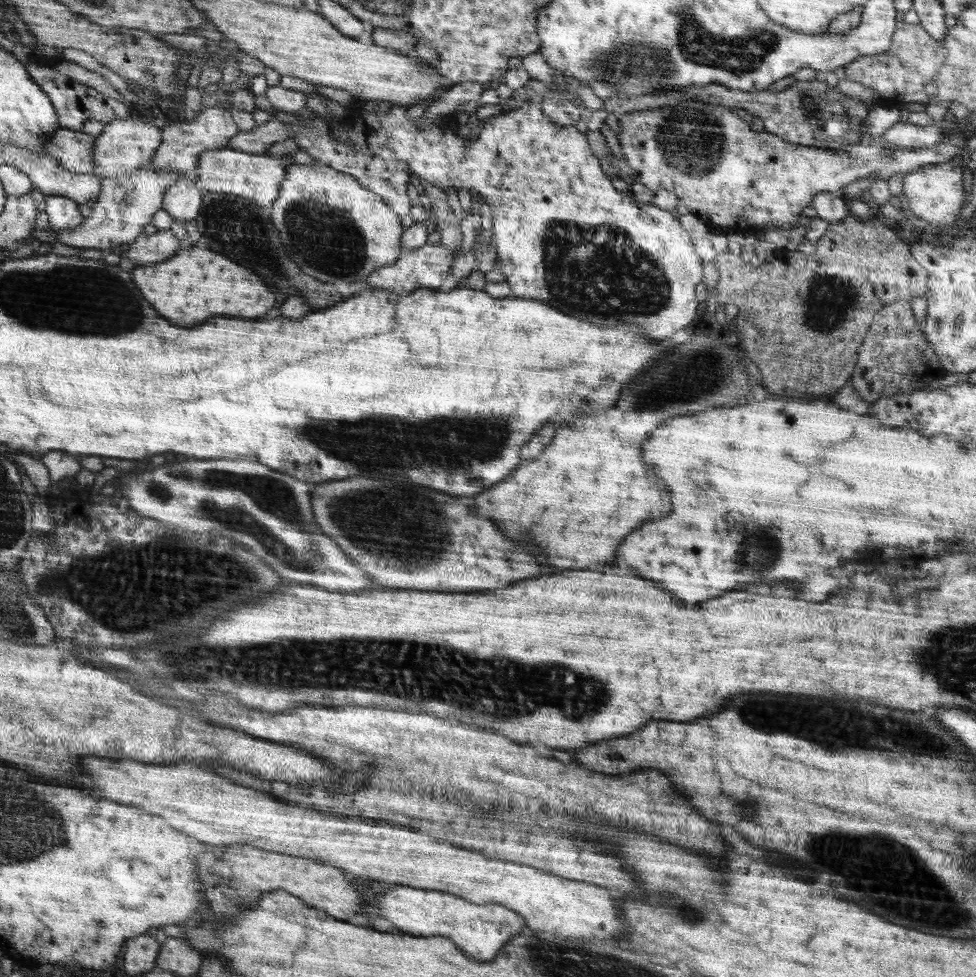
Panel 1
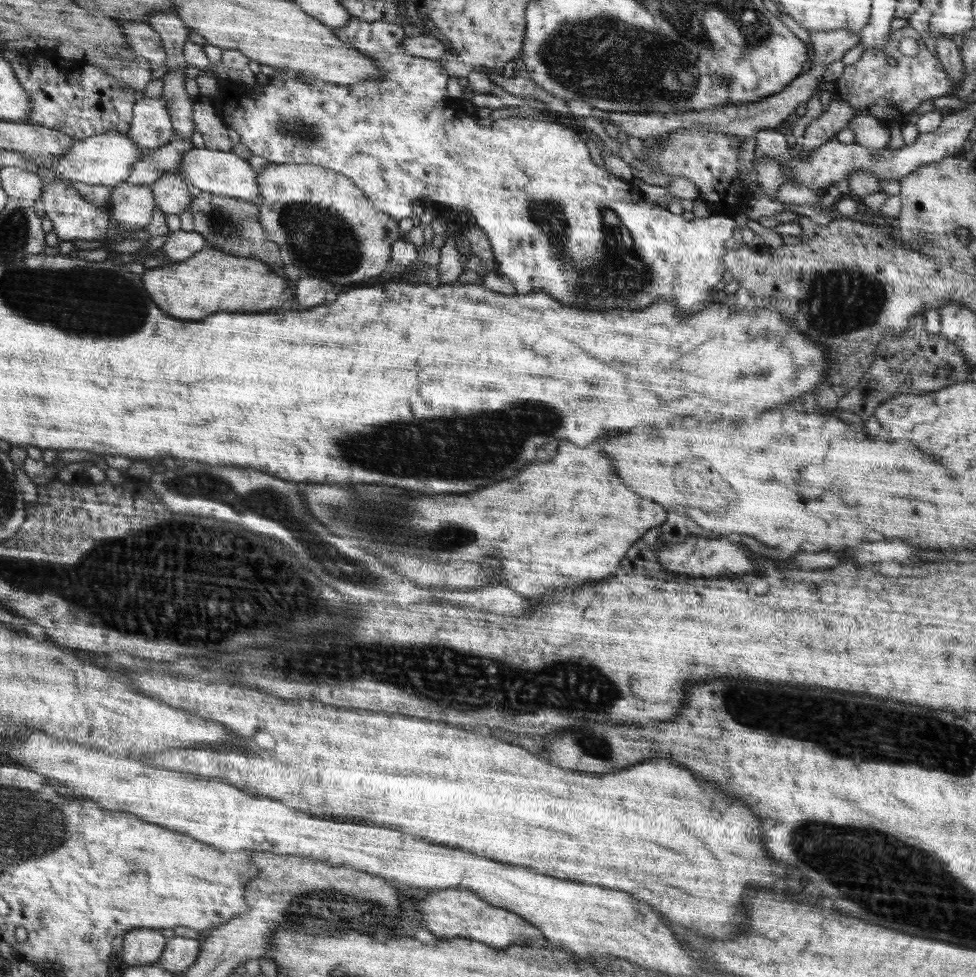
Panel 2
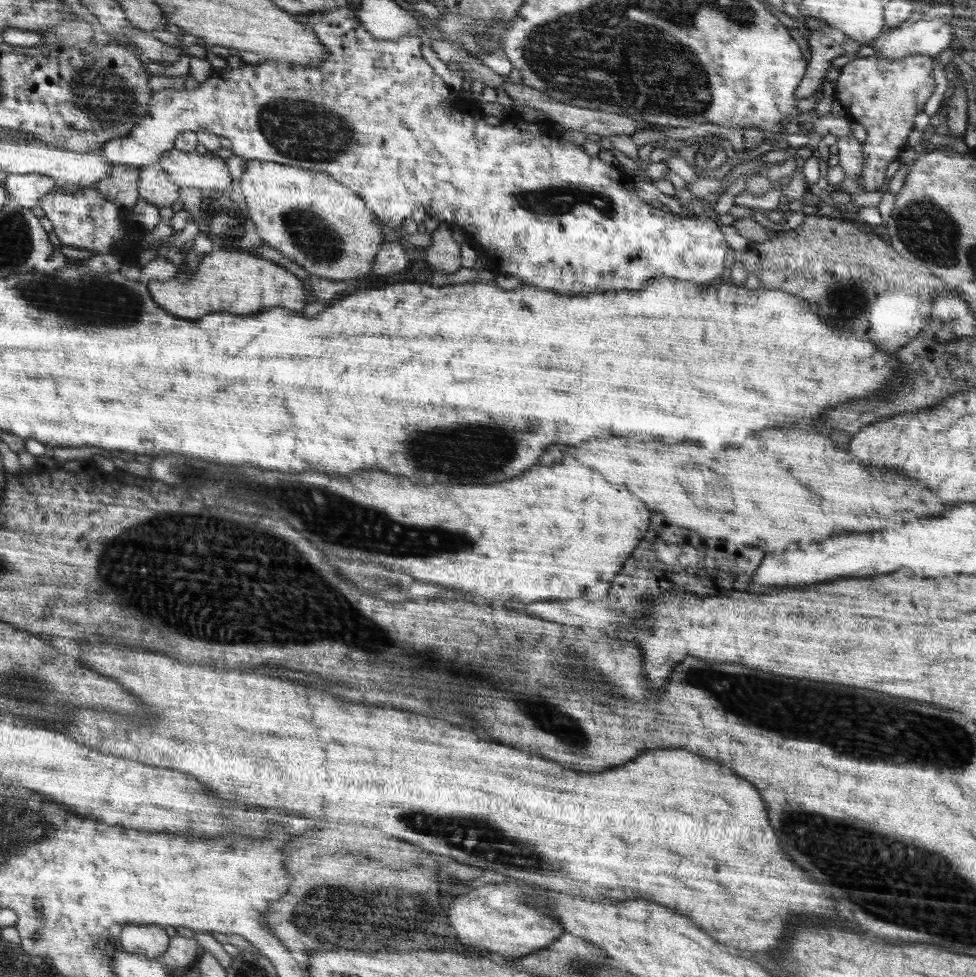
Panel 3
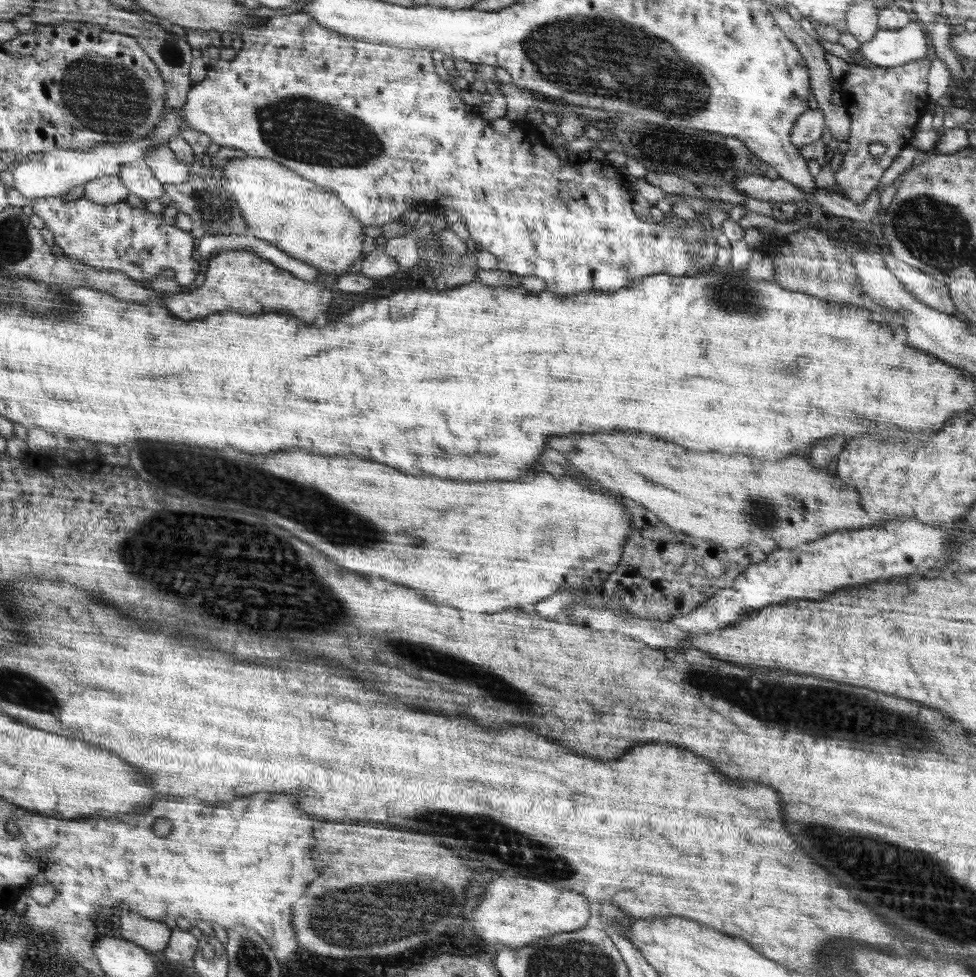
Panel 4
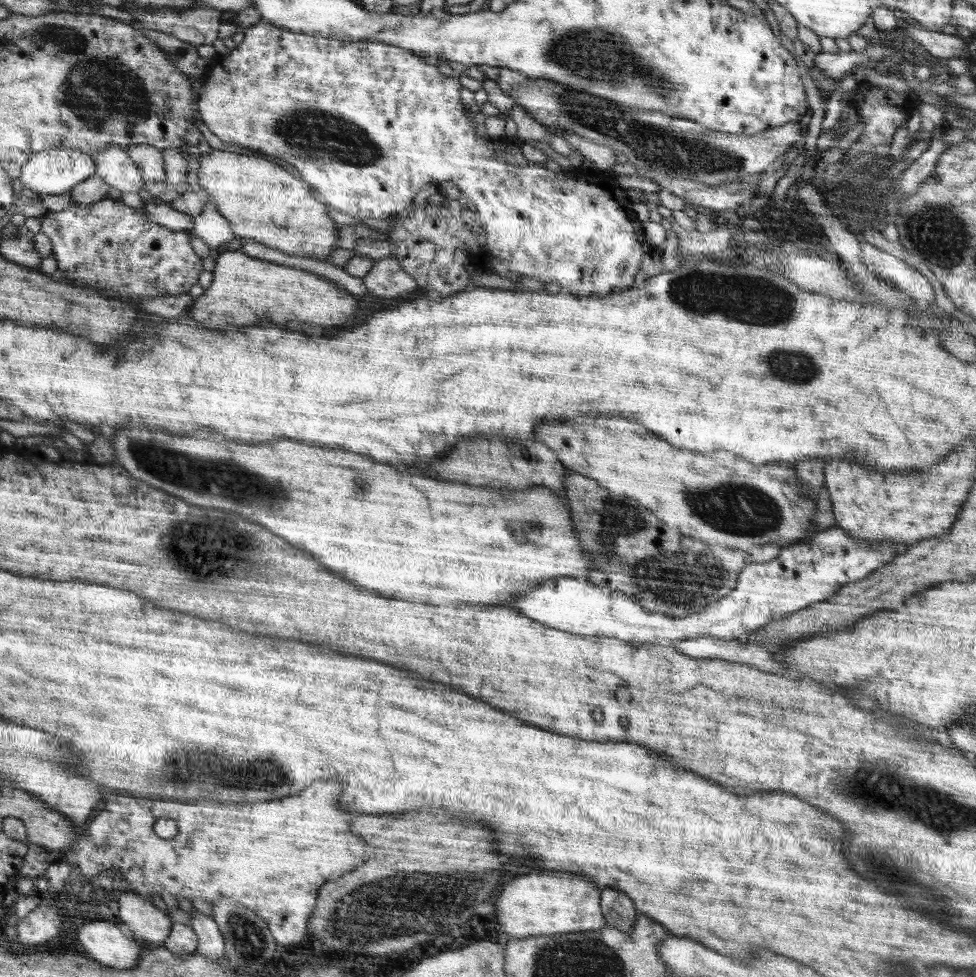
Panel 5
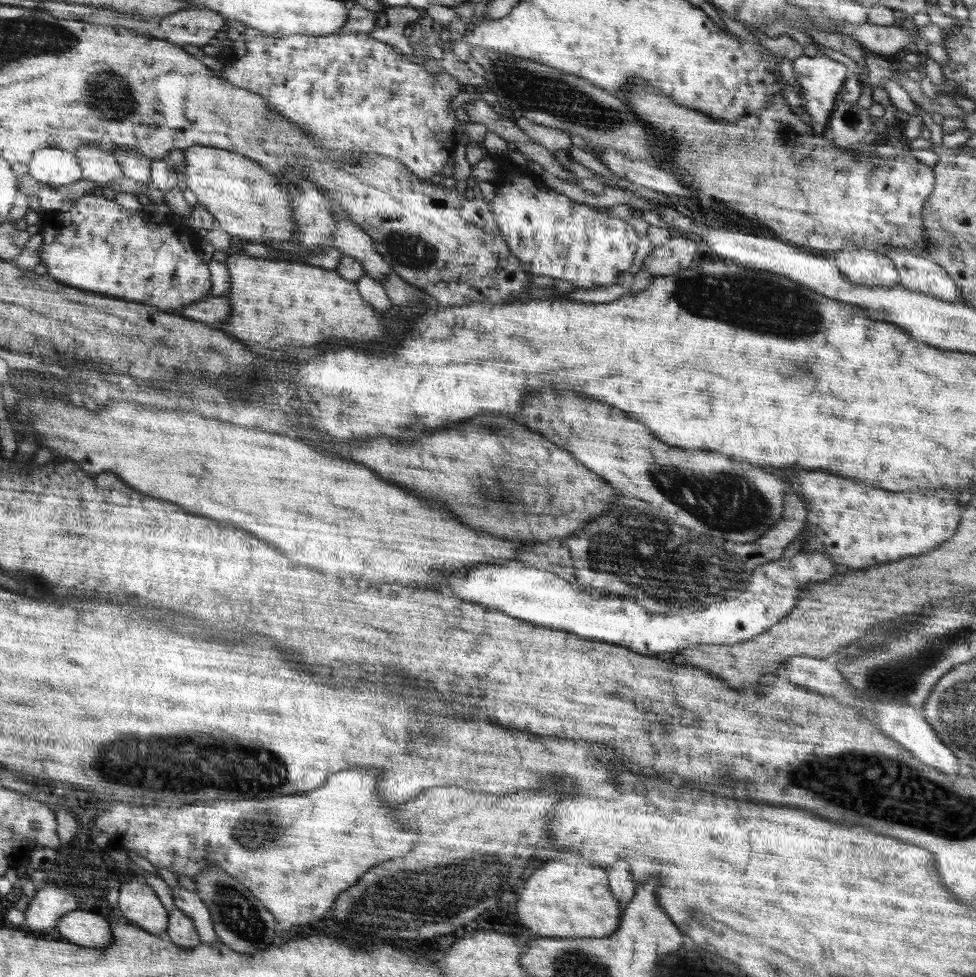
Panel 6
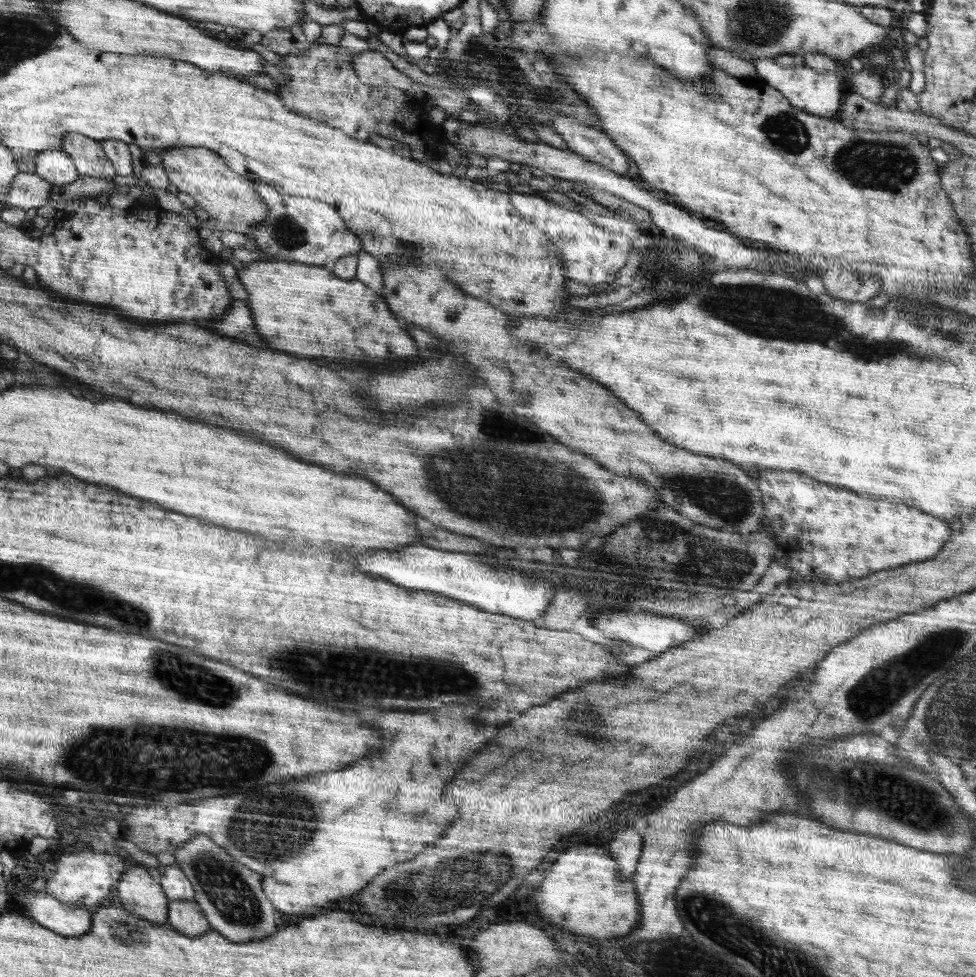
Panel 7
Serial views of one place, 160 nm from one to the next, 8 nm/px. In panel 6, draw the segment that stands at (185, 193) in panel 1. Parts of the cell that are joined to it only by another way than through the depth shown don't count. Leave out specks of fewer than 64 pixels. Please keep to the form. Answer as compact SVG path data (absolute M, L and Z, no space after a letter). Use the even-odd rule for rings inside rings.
M86 143L75 151L82 167L82 179L108 184L124 177L121 163L112 151L98 143Z

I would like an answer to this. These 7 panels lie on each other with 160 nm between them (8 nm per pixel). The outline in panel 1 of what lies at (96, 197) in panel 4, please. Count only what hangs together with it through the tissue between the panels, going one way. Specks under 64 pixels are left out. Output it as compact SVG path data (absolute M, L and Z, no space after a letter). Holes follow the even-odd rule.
M222 106L204 109L190 122L186 120L186 122L174 126L164 126L160 128L160 131L162 131L161 143L149 164L162 168L175 168L185 174L192 174L195 171L198 155L201 152L226 148L227 140L240 132L229 108L226 109Z

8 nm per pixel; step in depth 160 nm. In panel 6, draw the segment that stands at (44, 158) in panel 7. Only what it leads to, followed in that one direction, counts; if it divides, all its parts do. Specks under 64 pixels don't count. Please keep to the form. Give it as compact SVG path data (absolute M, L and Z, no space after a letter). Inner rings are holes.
M61 147L37 150L32 154L28 166L30 176L51 187L72 185L82 179L80 159L74 158L74 154L68 154Z

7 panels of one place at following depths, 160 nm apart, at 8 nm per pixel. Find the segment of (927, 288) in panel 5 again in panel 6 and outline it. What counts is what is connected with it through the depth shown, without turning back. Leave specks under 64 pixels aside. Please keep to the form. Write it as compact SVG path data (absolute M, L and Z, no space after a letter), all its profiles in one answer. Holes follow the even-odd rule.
M854 250L836 254L836 266L852 284L872 287L898 286L899 276L893 260L888 256Z

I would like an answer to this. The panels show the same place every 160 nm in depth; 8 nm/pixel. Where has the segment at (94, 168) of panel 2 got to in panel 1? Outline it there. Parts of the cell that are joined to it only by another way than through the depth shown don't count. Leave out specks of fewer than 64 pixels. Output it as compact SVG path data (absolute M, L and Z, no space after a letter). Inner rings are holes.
M136 116L135 119L124 119L110 122L105 131L95 138L92 149L95 176L104 181L121 173L130 173L143 165L148 165L160 146L162 131L146 120Z

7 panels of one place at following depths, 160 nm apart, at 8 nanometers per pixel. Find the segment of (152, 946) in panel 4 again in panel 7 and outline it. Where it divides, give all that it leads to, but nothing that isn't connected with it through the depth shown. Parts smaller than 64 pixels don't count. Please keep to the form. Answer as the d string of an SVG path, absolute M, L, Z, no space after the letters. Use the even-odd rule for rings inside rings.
M132 867L118 881L122 906L131 913L164 924L169 916L168 896L144 868Z

